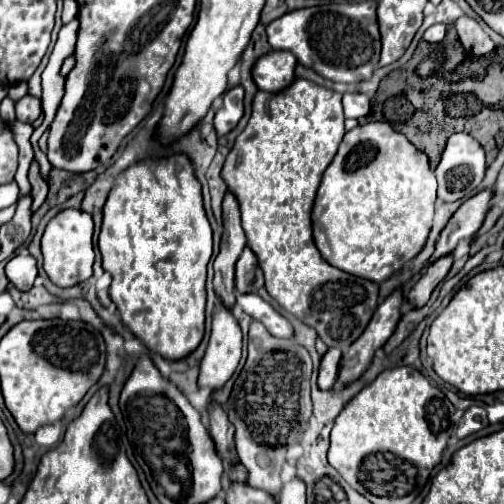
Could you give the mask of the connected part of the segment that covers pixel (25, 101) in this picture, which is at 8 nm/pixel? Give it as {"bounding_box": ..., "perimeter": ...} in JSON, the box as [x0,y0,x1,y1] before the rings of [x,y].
{"bounding_box":[16,95,40,123],"perimeter":[[[24,95],[18,103],[16,103],[16,119],[22,123],[34,123],[40,117],[40,99],[32,97],[32,95]]]}

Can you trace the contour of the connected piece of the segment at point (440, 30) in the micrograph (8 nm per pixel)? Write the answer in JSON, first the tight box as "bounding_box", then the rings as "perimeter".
{"bounding_box":[424,23,448,45],"perimeter":[[[436,23],[436,25],[432,25],[432,27],[428,27],[428,29],[426,29],[424,39],[426,39],[428,43],[440,45],[440,43],[444,41],[444,37],[446,37],[446,31],[448,31],[448,27],[446,27],[444,23]]]}

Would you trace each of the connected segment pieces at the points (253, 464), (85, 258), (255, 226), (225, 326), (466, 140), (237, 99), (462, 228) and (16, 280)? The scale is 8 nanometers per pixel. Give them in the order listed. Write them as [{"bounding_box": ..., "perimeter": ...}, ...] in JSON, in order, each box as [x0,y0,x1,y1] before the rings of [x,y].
[{"bounding_box":[226,321,312,495],"perimeter":[[[252,321],[248,333],[248,359],[238,375],[226,413],[236,427],[236,449],[248,471],[248,485],[272,495],[280,493],[280,469],[286,455],[286,437],[292,423],[308,421],[312,415],[310,401],[312,359],[294,339],[278,339],[266,331],[260,321]]]},{"bounding_box":[42,209,94,287],"perimeter":[[[64,209],[46,225],[46,231],[42,235],[44,271],[54,285],[74,287],[92,277],[92,265],[94,265],[92,233],[94,233],[92,215],[80,209]]]},{"bounding_box":[222,77,378,351],"perimeter":[[[296,77],[280,93],[258,91],[252,117],[236,137],[222,179],[236,197],[248,247],[264,271],[266,291],[302,323],[314,327],[328,347],[346,351],[366,329],[378,307],[378,285],[328,265],[312,239],[310,211],[324,169],[344,137],[342,95]]]},{"bounding_box":[198,305,242,391],"perimeter":[[[224,305],[214,311],[212,335],[206,349],[206,355],[200,363],[198,387],[210,387],[220,391],[224,383],[234,375],[240,363],[242,351],[242,333],[236,317]]]},{"bounding_box":[434,133,484,201],"perimeter":[[[454,133],[434,171],[438,179],[438,199],[458,201],[468,197],[484,179],[484,171],[484,147],[468,133]]]},{"bounding_box":[214,85,244,137],"perimeter":[[[242,85],[228,89],[222,99],[224,99],[222,107],[216,111],[216,117],[214,117],[214,127],[216,127],[218,137],[230,133],[244,113],[244,105],[242,105],[244,89],[242,89]]]},{"bounding_box":[428,189,492,263],"perimeter":[[[486,189],[486,191],[466,199],[460,205],[460,209],[450,217],[450,221],[442,229],[442,233],[436,241],[436,249],[428,263],[434,263],[438,257],[450,255],[462,239],[472,237],[480,229],[486,213],[488,213],[490,197],[492,197],[492,189]]]},{"bounding_box":[6,255,36,291],"perimeter":[[[14,255],[6,265],[6,277],[20,291],[28,291],[36,275],[36,259],[32,255]]]}]

